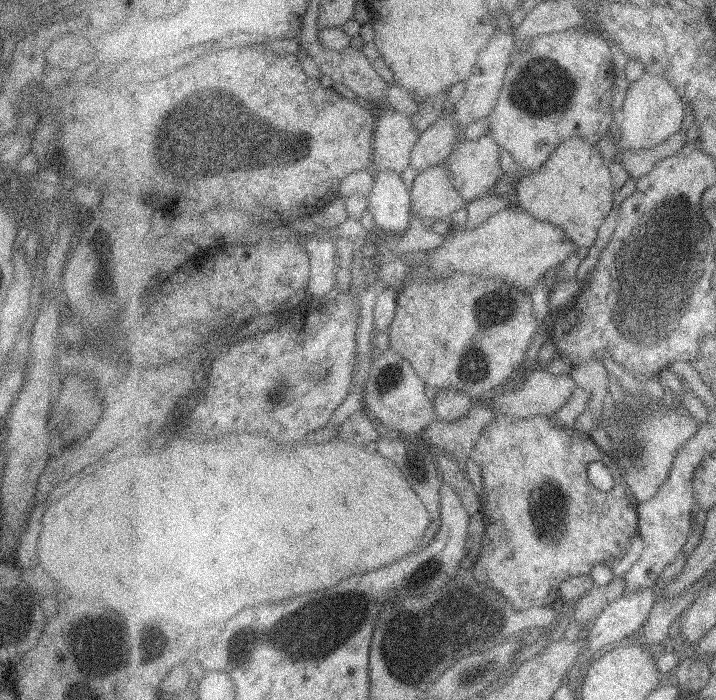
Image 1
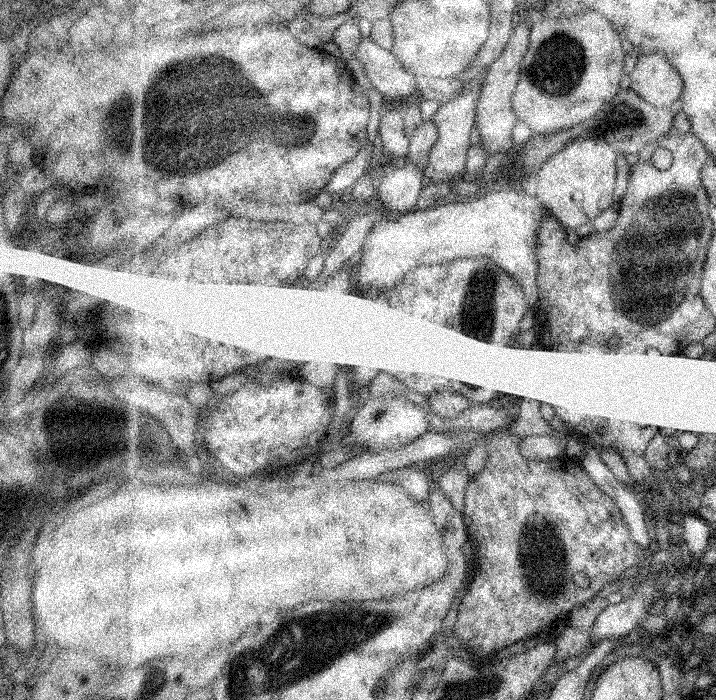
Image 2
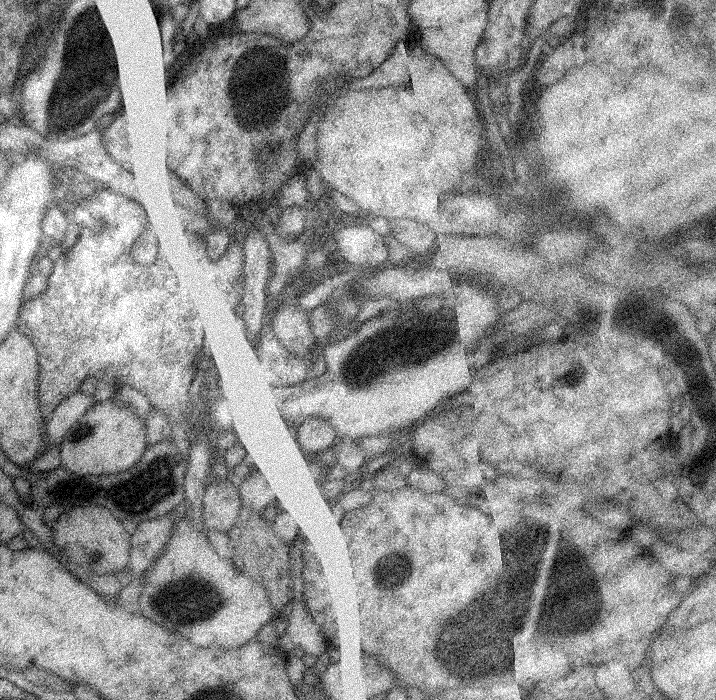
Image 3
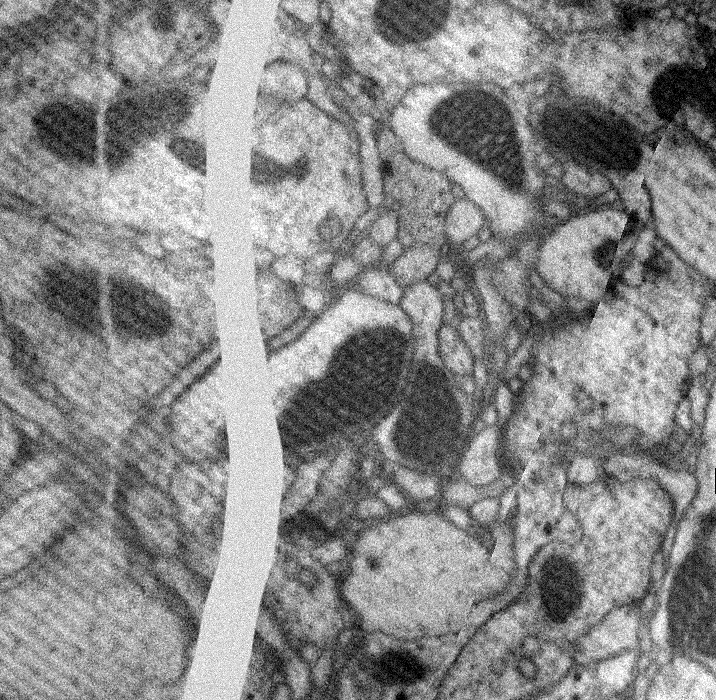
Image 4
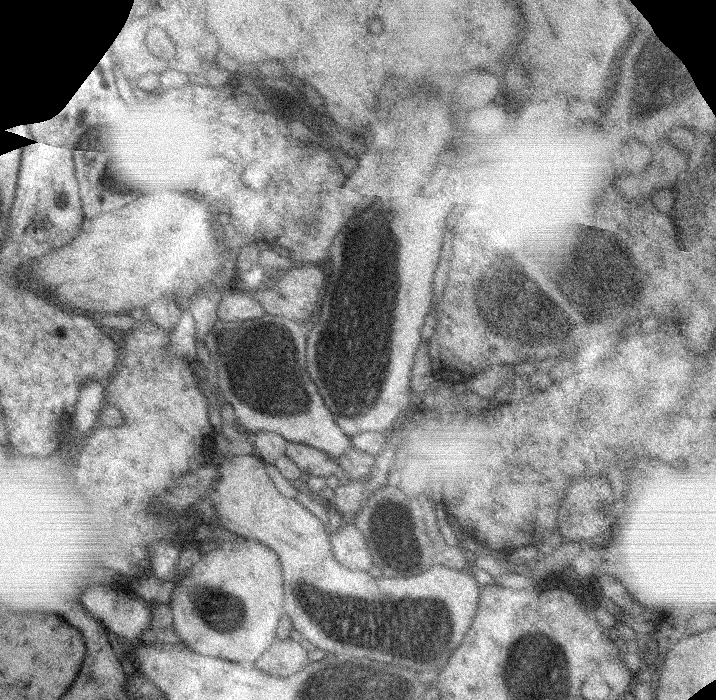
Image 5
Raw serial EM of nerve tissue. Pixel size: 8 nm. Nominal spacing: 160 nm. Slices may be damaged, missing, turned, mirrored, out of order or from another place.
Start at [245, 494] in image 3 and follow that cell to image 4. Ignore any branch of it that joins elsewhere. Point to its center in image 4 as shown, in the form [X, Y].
[419, 262]

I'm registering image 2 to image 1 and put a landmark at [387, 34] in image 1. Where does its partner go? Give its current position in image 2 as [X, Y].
[390, 13]

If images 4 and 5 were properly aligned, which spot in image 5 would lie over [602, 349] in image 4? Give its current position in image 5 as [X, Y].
[164, 514]

